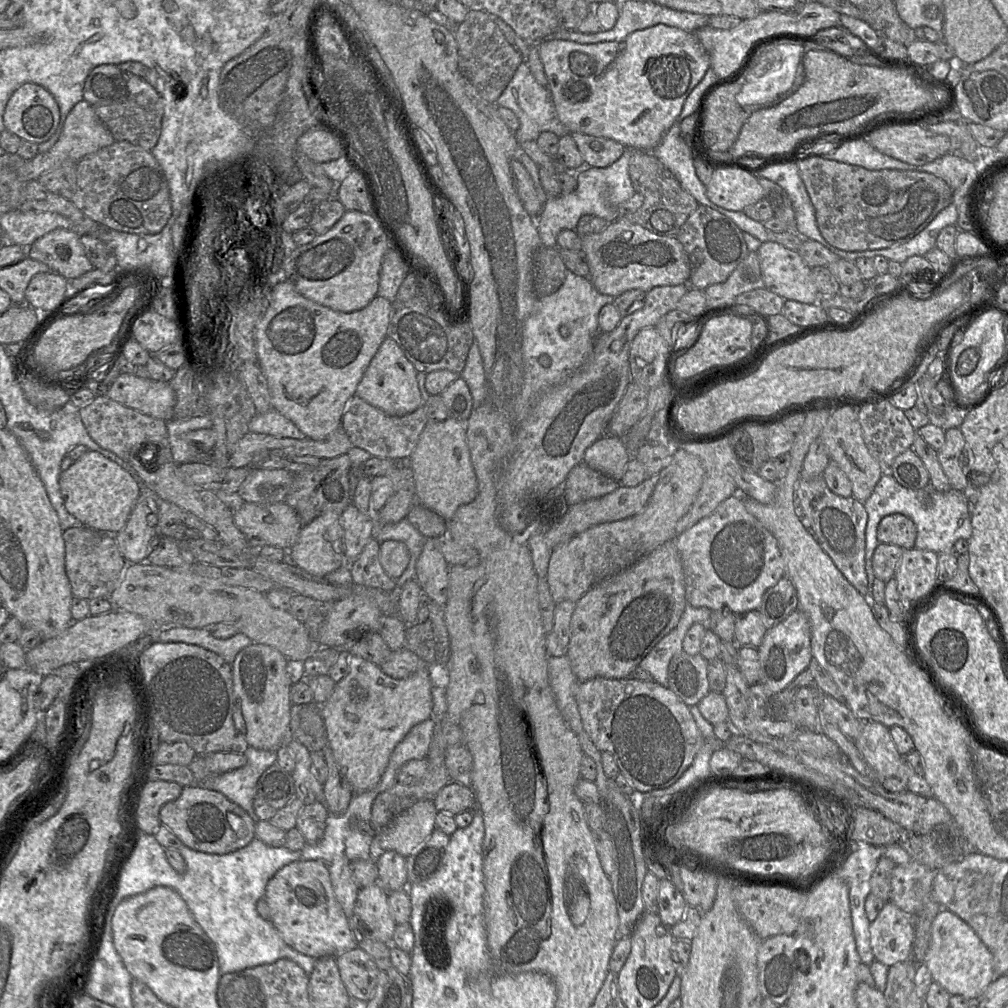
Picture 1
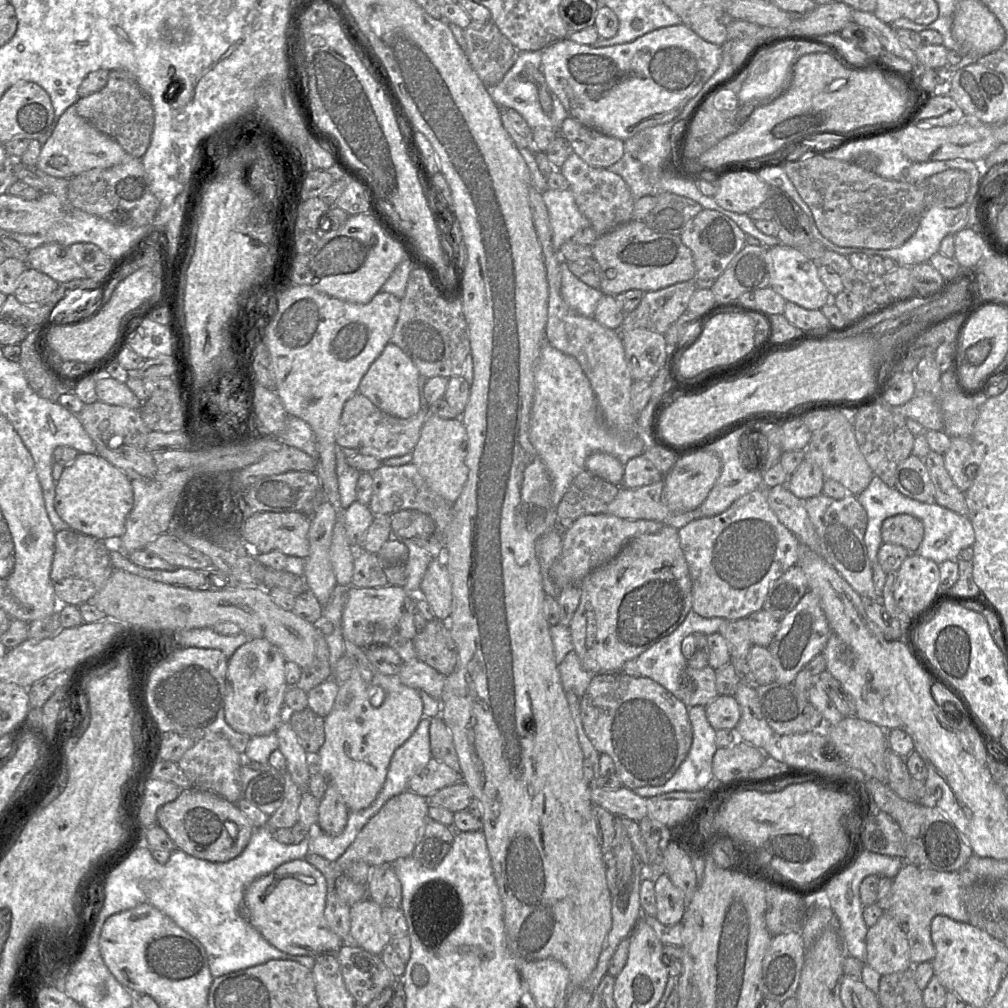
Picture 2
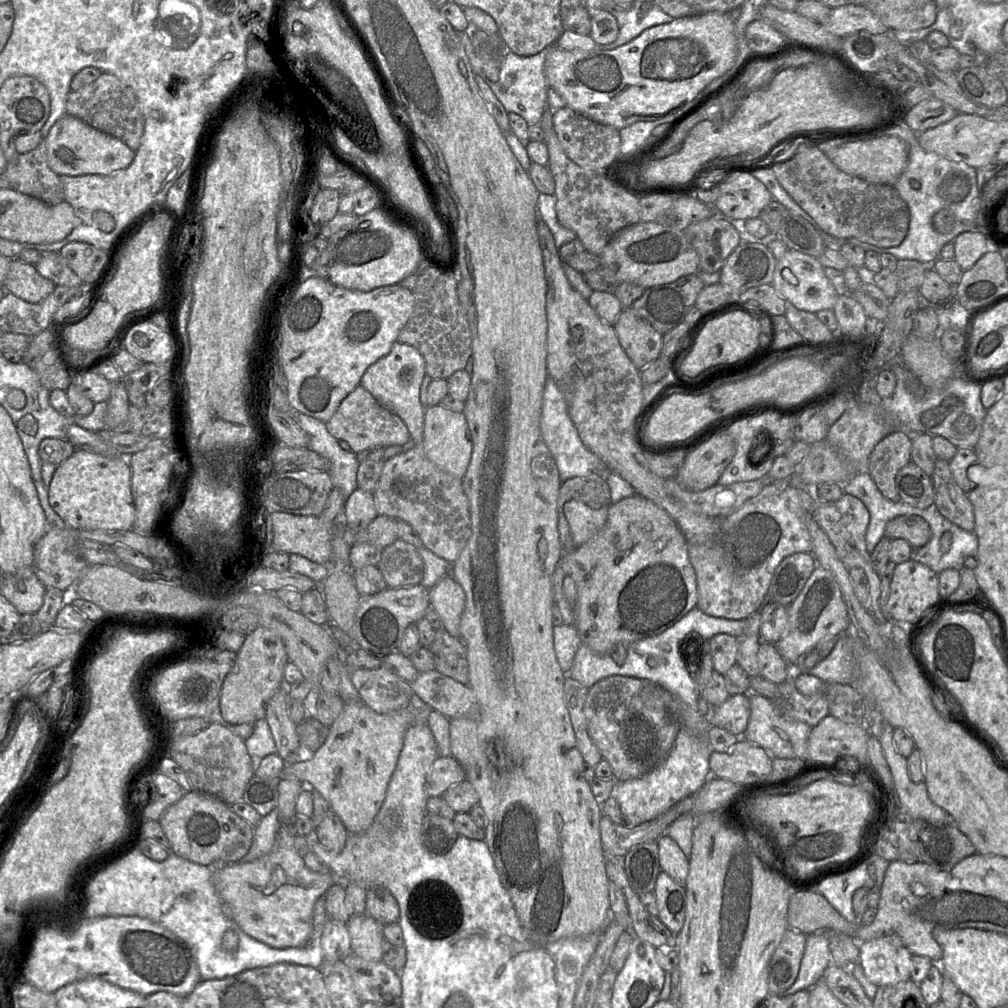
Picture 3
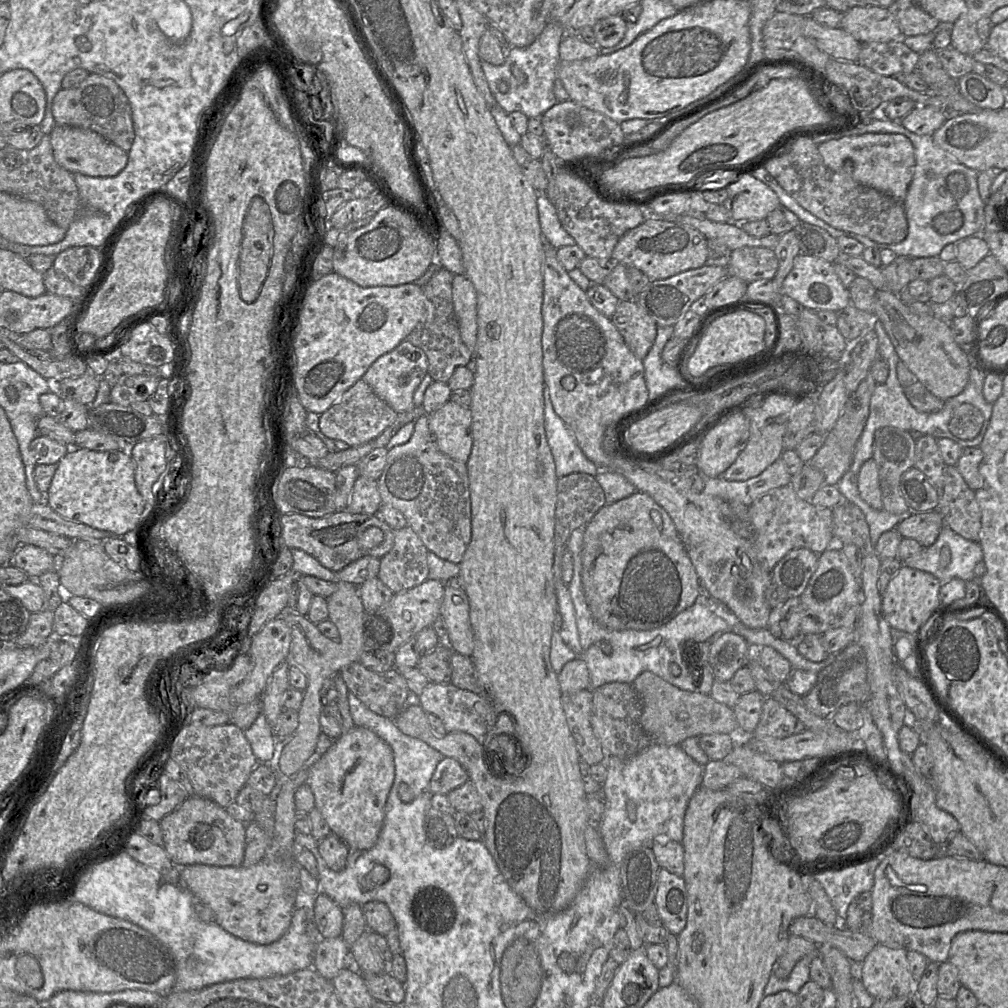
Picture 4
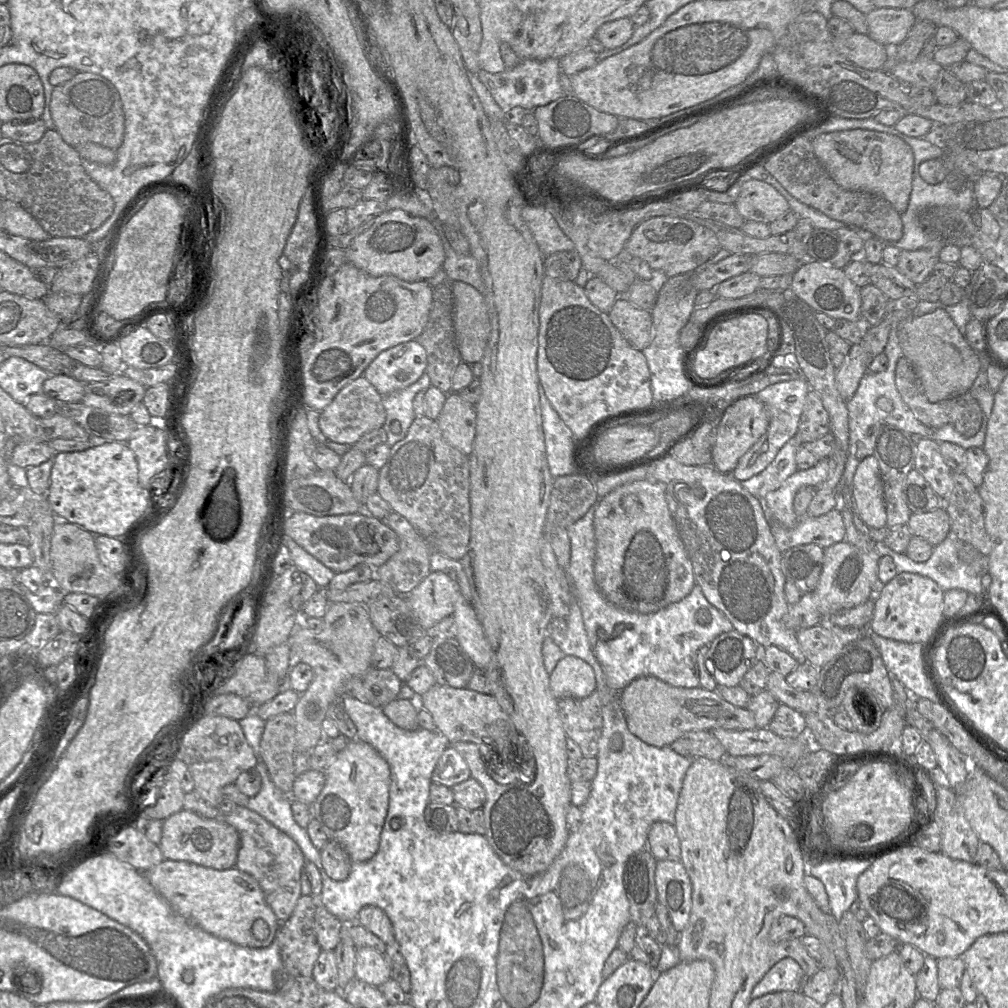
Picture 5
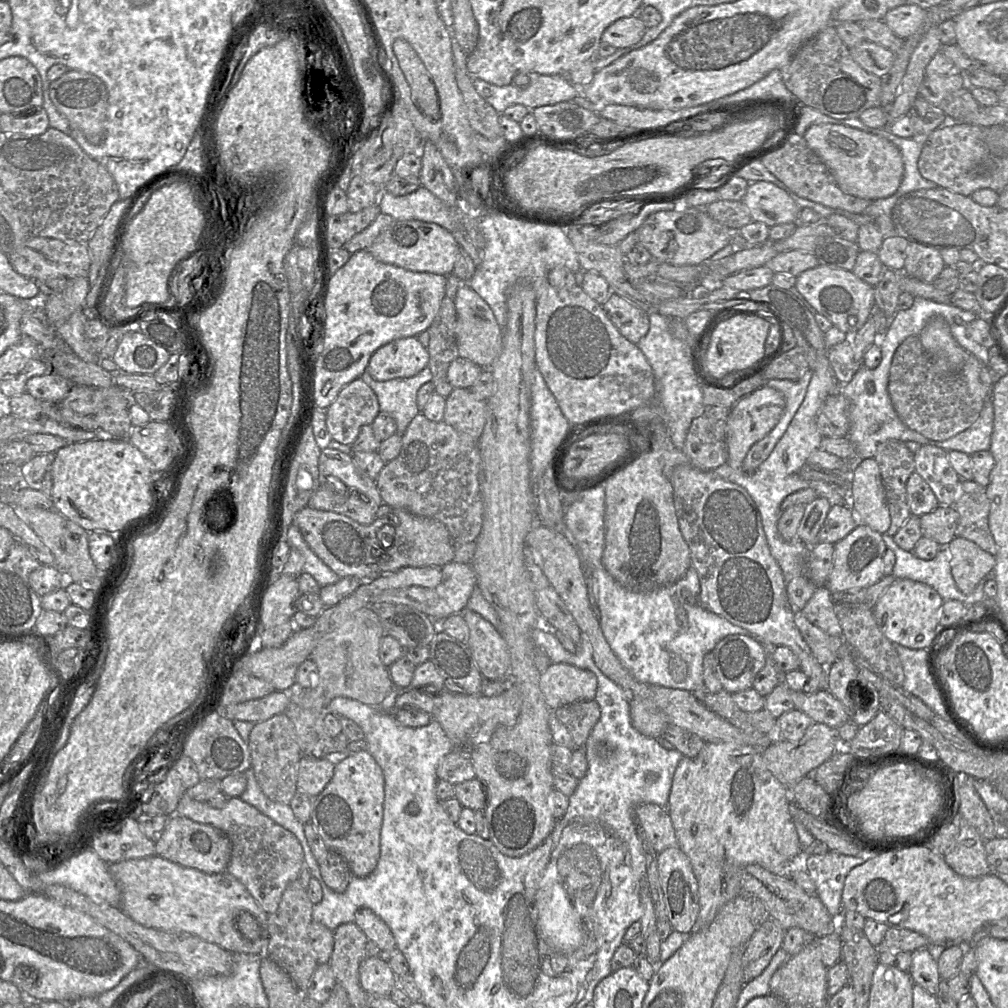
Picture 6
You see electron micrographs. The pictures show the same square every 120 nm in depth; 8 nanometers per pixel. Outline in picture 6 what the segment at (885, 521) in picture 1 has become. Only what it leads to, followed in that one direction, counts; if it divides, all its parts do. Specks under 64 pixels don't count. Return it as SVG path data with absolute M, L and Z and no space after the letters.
M938 505L933 511L919 517L923 537L934 540L941 547L956 537L959 514L953 506Z

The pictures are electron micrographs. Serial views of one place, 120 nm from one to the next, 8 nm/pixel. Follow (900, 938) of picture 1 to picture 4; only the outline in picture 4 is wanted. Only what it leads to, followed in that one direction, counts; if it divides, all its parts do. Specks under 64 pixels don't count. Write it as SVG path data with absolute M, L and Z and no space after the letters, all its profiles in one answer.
M877 944L862 962L861 981L874 999L893 999L914 988L907 950Z

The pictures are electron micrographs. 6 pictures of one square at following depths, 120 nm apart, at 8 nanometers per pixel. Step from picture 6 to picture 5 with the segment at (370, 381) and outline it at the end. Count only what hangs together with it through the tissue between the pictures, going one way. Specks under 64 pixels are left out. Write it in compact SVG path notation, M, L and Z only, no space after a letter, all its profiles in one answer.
M426 372L410 386L382 397L382 404L386 413L383 429L387 434L386 443L393 446L404 439L415 414L413 400L415 395L426 390L431 385L430 378Z

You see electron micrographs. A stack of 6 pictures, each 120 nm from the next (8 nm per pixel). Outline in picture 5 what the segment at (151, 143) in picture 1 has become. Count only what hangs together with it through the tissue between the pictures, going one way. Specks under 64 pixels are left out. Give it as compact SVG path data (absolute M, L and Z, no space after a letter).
M78 72L71 80L53 87L50 112L56 130L73 147L92 142L117 150L123 142L125 119L119 93L98 74Z

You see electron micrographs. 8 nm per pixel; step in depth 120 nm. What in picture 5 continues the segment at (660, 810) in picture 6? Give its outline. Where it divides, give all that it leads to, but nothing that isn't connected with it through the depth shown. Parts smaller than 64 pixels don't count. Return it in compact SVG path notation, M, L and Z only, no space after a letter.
M655 822L647 836L647 848L656 860L681 861L680 841L674 825Z

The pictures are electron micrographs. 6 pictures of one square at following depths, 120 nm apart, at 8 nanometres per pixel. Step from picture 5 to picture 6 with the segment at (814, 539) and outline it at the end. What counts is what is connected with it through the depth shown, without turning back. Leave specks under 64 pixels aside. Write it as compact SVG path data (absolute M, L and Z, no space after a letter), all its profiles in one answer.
M833 505L817 535L817 542L835 544L852 532L858 524L858 519L852 509Z

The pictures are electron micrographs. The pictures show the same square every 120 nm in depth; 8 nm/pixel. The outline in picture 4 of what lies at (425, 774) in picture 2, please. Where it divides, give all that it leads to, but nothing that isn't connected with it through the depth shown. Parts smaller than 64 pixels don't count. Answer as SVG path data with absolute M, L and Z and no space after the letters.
M443 757L430 780L432 794L448 794L469 780L464 767L454 758Z

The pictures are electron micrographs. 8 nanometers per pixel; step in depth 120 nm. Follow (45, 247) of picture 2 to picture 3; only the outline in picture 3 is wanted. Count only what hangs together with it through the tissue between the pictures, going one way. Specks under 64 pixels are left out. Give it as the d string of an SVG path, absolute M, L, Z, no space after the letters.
M41 252L40 260L34 266L40 275L53 281L56 286L79 287L84 284L59 252Z

